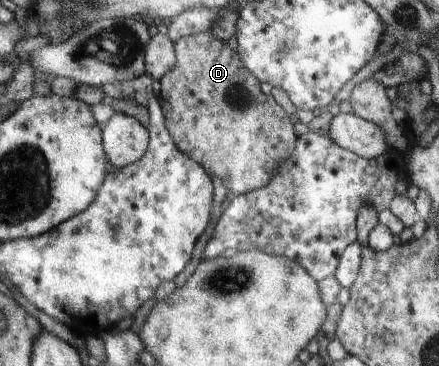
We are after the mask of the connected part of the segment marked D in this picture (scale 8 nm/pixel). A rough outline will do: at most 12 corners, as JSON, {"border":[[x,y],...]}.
{"border":[[211,31],[175,42],[169,134],[235,195],[292,156],[285,110]]}

